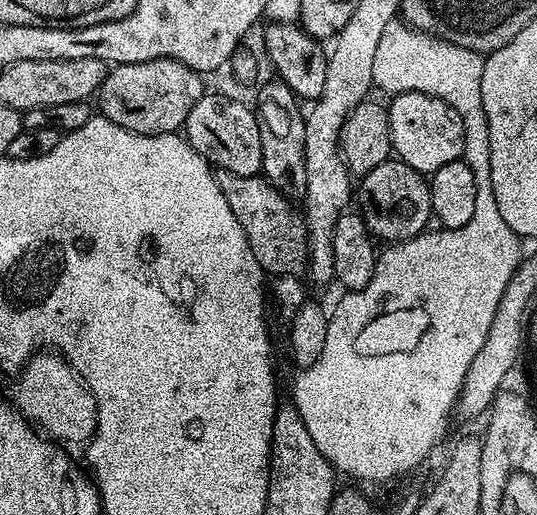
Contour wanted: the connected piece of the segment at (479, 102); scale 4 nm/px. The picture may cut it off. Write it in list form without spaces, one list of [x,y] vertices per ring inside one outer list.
[[[395,20],[384,29],[384,34],[376,47],[376,58],[373,61],[372,72],[374,73],[373,85],[377,89],[387,90],[387,95],[420,92],[444,100],[444,104],[456,108],[460,120],[464,120],[464,132],[466,133],[464,160],[476,176],[476,212],[472,216],[472,220],[468,220],[468,224],[464,224],[464,228],[459,230],[442,228],[439,229],[439,234],[423,232],[417,234],[415,238],[409,238],[407,242],[387,245],[386,251],[383,254],[381,251],[380,257],[374,263],[374,275],[370,283],[362,290],[343,293],[344,296],[339,300],[334,314],[332,310],[329,315],[328,340],[324,340],[324,352],[320,352],[320,360],[316,364],[297,371],[298,379],[294,382],[292,398],[304,420],[304,428],[308,428],[308,436],[312,436],[316,448],[320,448],[326,461],[334,467],[339,475],[351,474],[352,477],[363,478],[366,482],[386,482],[389,478],[396,478],[400,474],[406,473],[410,468],[416,467],[425,458],[426,453],[433,448],[434,441],[437,440],[438,433],[441,432],[442,425],[445,424],[446,417],[450,414],[450,409],[458,402],[458,394],[462,391],[462,381],[472,360],[476,360],[476,352],[480,352],[480,348],[484,348],[484,340],[492,328],[496,308],[508,288],[510,278],[518,269],[520,239],[517,234],[512,232],[512,228],[508,228],[504,216],[500,216],[500,208],[496,208],[496,196],[492,192],[492,144],[488,140],[488,116],[484,116],[484,100],[480,96],[480,80],[484,76],[483,55],[479,54],[477,50],[460,48],[433,34],[423,34],[422,31],[415,30],[405,21]]]

